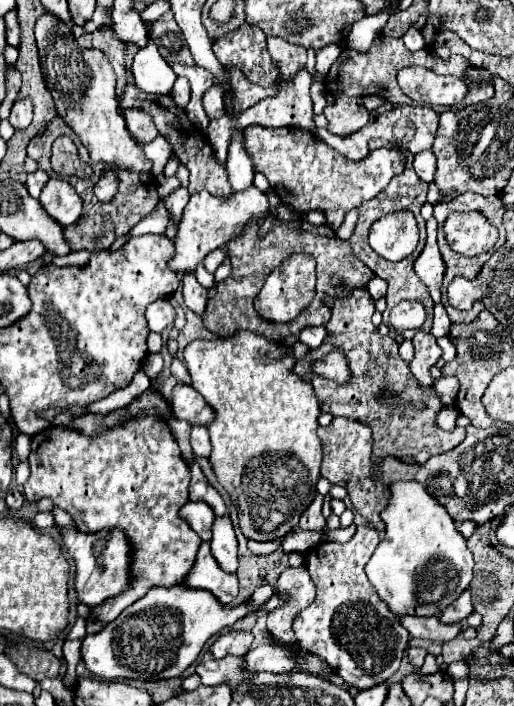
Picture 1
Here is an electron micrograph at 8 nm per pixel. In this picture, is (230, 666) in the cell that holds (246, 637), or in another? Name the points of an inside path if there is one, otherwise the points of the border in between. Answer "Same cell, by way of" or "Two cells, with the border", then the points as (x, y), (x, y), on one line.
Two cells, with the border (210, 651), (217, 659), (225, 658), (229, 655), (243, 657)

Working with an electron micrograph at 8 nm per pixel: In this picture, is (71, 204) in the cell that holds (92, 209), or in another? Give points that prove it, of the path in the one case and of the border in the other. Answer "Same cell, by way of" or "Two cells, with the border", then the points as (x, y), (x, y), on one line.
Two cells, with the border (63, 228), (75, 224), (80, 219), (82, 213), (82, 199), (66, 178)

